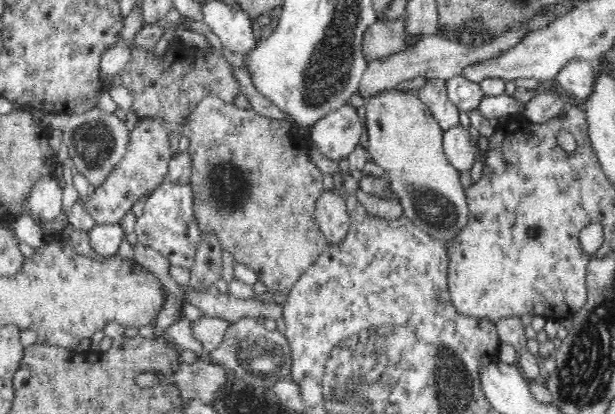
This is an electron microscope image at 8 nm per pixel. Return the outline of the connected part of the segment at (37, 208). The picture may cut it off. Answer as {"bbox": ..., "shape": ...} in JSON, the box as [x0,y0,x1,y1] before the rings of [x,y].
{"bbox":[27,173,62,219],"shape":[[[53,173],[38,178],[28,199],[27,211],[33,217],[54,219],[62,213],[62,187]]]}

